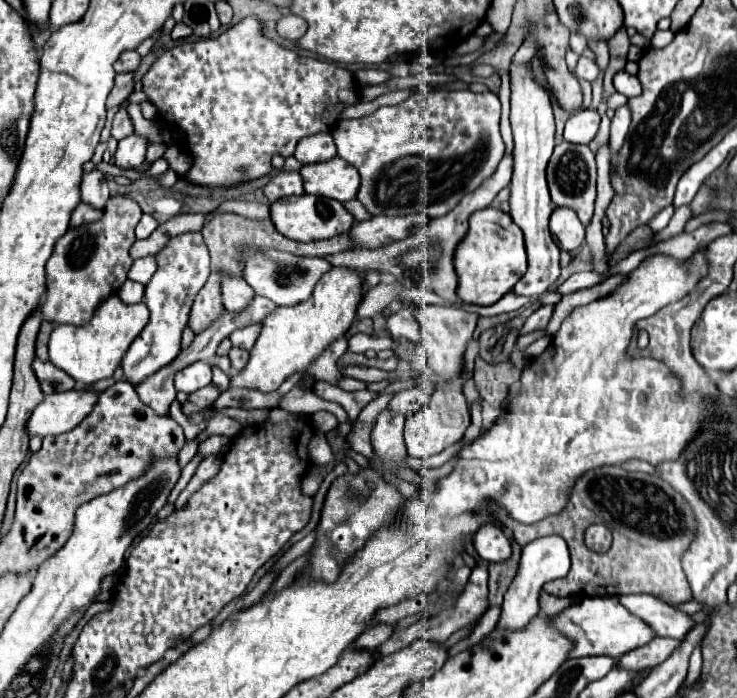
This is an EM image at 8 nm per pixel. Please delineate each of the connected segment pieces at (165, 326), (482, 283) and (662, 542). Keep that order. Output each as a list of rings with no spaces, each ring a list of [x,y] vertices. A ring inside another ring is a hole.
[[[189,232],[173,236],[161,252],[155,256],[157,270],[153,278],[145,284],[145,304],[151,312],[149,324],[143,328],[137,340],[129,346],[125,358],[123,358],[123,372],[127,382],[139,384],[147,376],[155,374],[159,368],[173,362],[173,358],[181,350],[181,332],[187,326],[189,310],[193,304],[193,298],[207,282],[211,270],[209,270],[209,252],[203,242],[201,232]]]
[[[491,206],[473,212],[469,218],[469,232],[455,250],[455,272],[459,276],[457,296],[465,304],[491,306],[503,294],[513,290],[513,286],[525,274],[525,270],[527,254],[523,244],[523,232],[515,226],[511,216]]]
[[[603,466],[591,470],[577,480],[571,500],[561,514],[529,526],[509,520],[507,528],[513,530],[515,540],[521,546],[529,544],[535,538],[551,534],[565,538],[571,552],[571,570],[565,578],[551,580],[543,586],[551,596],[621,596],[647,592],[671,604],[683,604],[693,600],[681,566],[681,554],[685,552],[685,546],[693,542],[693,532],[697,532],[697,520],[693,518],[693,510],[689,510],[685,498],[681,498],[677,490],[673,490],[655,474],[627,472],[621,466]],[[597,512],[611,512],[613,544],[607,554],[591,552],[583,542],[587,526],[603,522]]]

